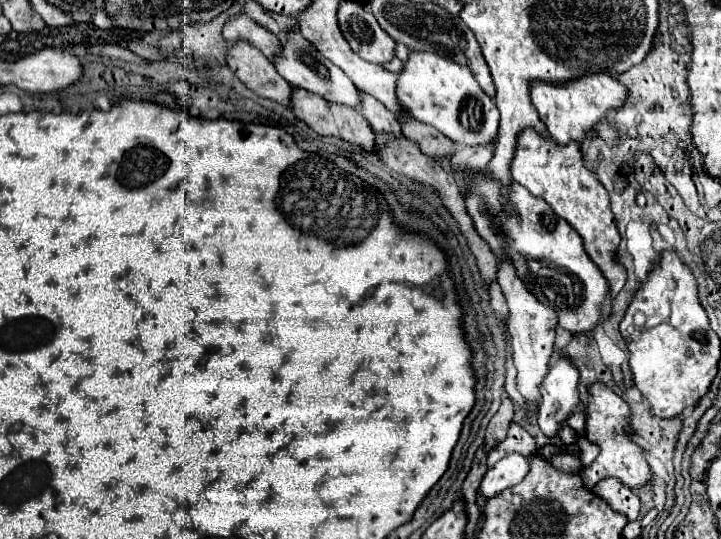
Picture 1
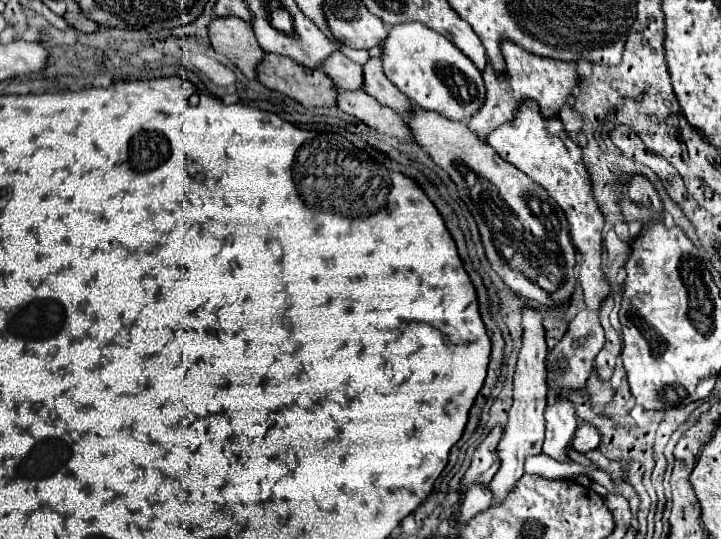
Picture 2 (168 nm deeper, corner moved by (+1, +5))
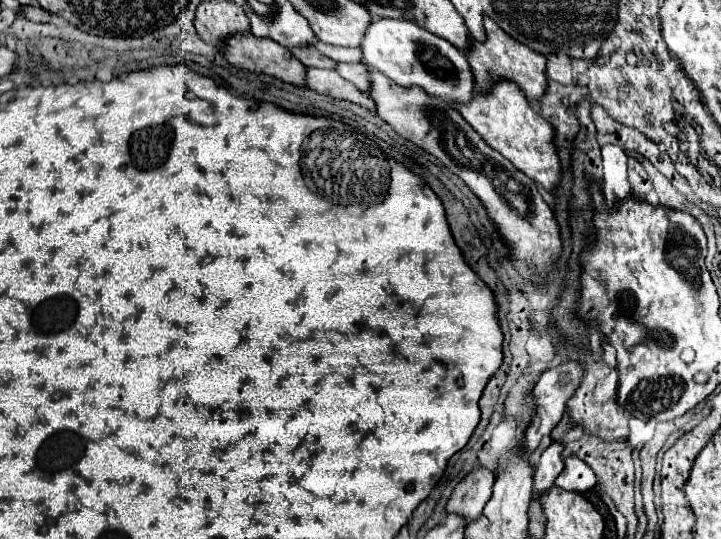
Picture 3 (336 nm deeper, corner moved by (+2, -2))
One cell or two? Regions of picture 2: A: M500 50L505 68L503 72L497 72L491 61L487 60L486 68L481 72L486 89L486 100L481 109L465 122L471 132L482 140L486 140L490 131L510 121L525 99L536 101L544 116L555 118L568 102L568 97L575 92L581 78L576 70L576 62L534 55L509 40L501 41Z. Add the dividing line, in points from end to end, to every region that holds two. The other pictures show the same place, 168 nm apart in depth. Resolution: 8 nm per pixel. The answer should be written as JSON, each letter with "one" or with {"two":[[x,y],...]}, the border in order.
{"A":"one"}

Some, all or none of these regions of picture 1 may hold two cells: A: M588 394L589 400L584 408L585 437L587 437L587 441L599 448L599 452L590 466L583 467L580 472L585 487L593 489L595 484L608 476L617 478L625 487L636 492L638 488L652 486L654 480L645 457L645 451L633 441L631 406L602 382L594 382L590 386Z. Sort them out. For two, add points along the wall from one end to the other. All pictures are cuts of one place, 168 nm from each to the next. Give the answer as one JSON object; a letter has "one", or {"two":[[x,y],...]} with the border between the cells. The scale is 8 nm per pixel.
{"A":"one"}

